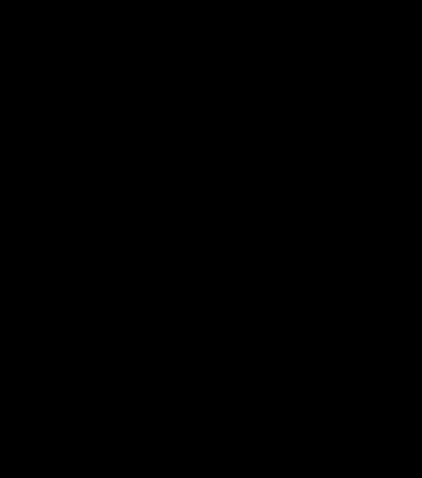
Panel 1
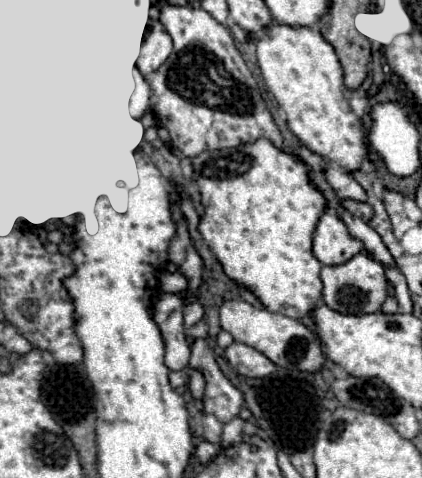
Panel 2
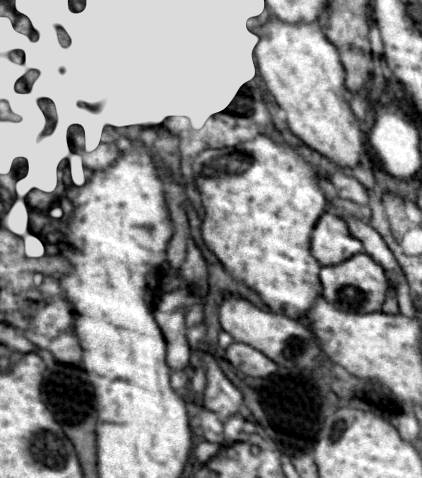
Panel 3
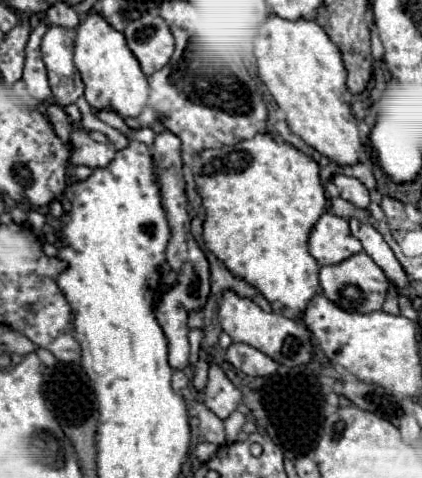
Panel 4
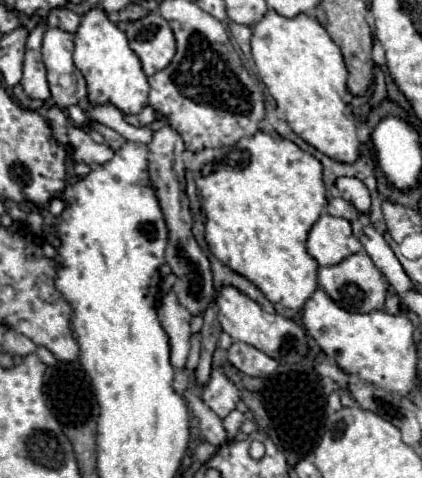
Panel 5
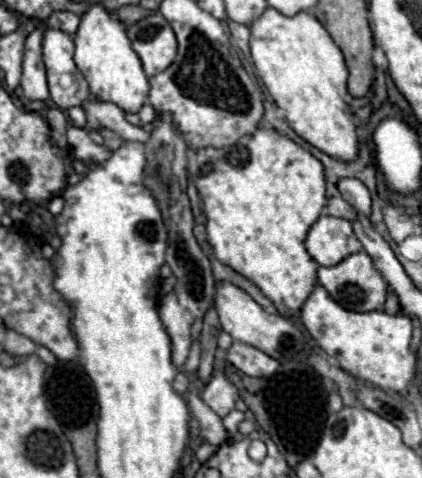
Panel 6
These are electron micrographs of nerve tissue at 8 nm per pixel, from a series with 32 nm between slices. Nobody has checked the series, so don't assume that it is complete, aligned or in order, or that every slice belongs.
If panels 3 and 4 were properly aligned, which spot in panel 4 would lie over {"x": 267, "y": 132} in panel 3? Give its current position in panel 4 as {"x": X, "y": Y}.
{"x": 267, "y": 132}

